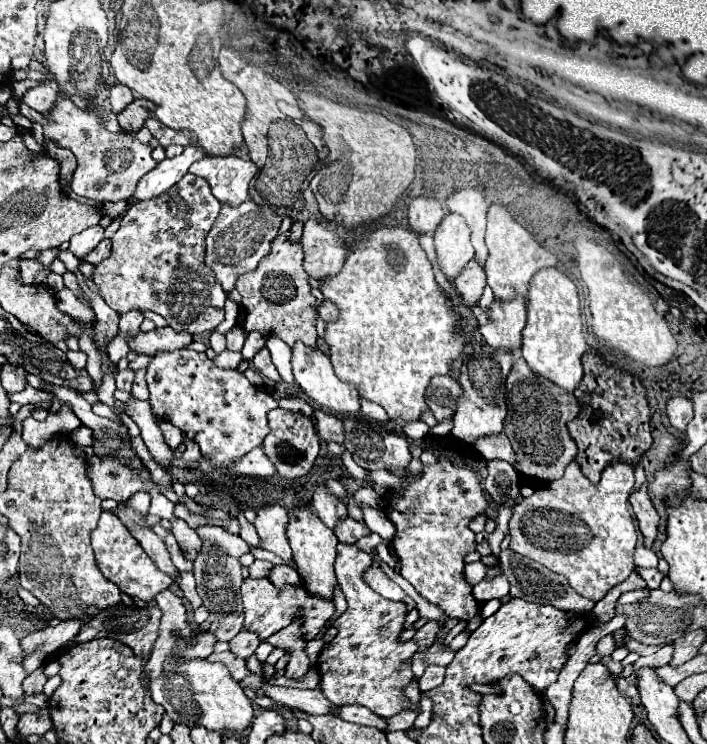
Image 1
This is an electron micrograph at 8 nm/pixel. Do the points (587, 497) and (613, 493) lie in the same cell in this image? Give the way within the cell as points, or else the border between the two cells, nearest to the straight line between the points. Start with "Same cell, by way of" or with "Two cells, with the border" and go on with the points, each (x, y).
Same cell, by way of (585, 505), (608, 503)

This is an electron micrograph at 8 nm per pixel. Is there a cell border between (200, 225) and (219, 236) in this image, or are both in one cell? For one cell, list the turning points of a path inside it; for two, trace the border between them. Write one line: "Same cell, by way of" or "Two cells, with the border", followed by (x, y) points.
Two cells, with the border (223, 205), (220, 216), (216, 219), (215, 225), (205, 240), (205, 264), (213, 271), (216, 281), (220, 283), (221, 288), (227, 293)

